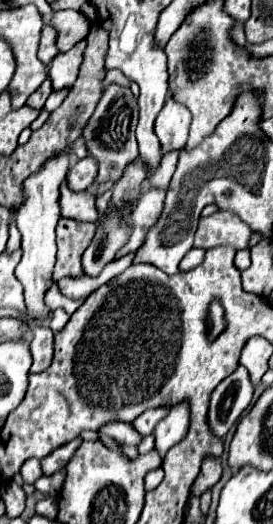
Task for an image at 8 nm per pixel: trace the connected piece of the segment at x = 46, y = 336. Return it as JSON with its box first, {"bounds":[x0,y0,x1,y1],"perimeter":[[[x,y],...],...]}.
{"bounds":[30,325,54,373],"perimeter":[[[40,325],[32,327],[32,343],[30,343],[32,367],[30,367],[30,373],[40,373],[50,365],[52,339],[54,339],[54,333],[48,327],[40,327]]]}

